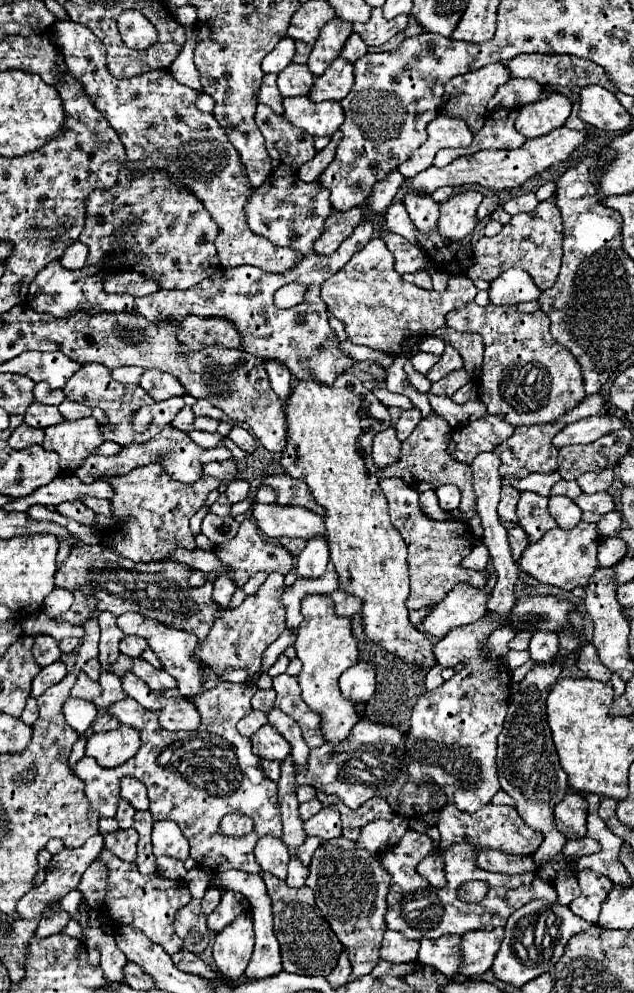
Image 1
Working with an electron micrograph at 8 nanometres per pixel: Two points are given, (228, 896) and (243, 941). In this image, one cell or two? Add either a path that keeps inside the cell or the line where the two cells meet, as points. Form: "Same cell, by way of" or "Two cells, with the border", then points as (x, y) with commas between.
Two cells, with the border (216, 934), (227, 927), (227, 925), (230, 925), (239, 915), (250, 909)

